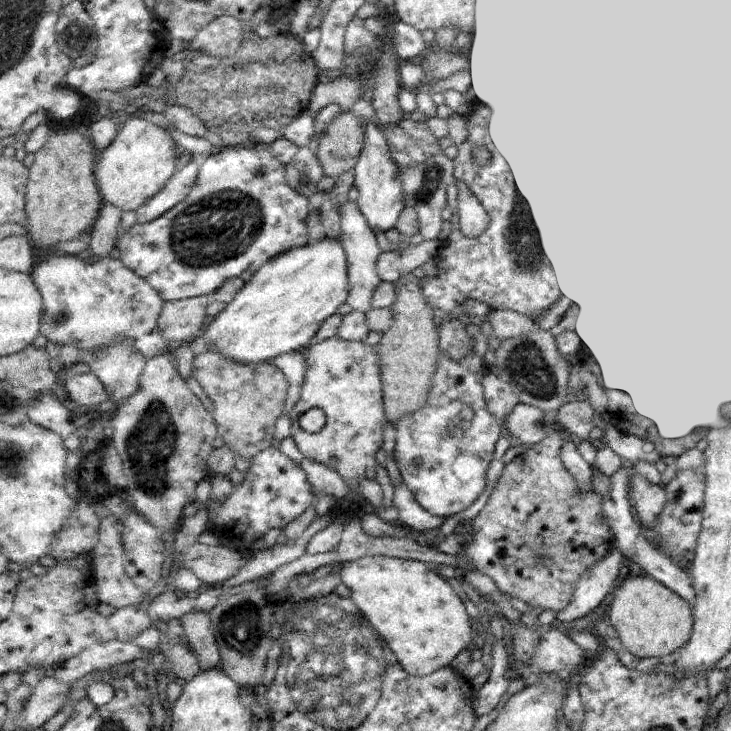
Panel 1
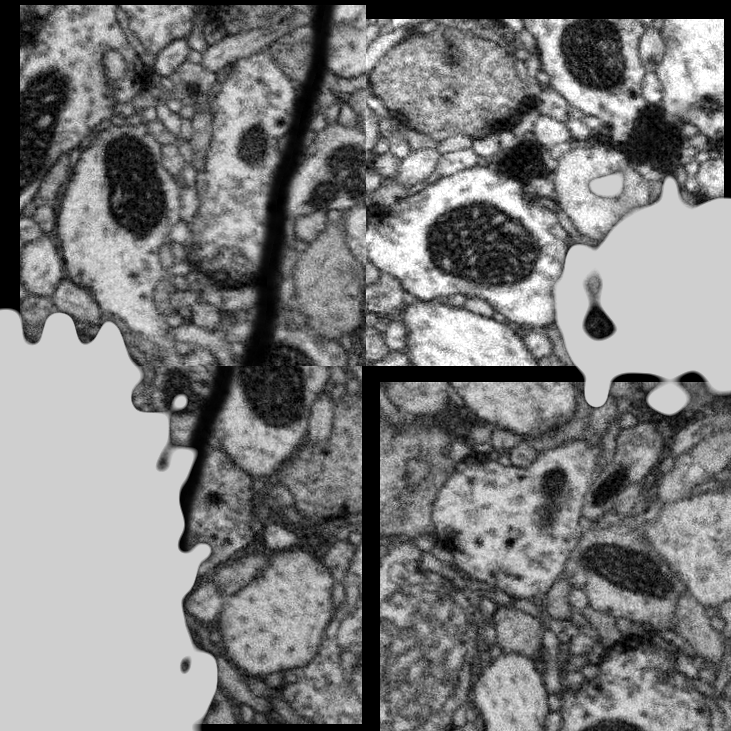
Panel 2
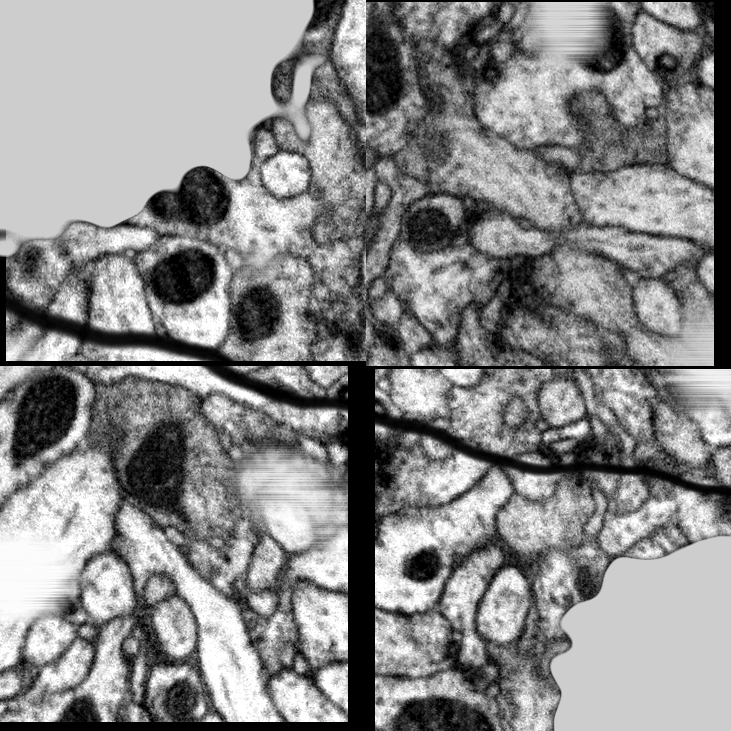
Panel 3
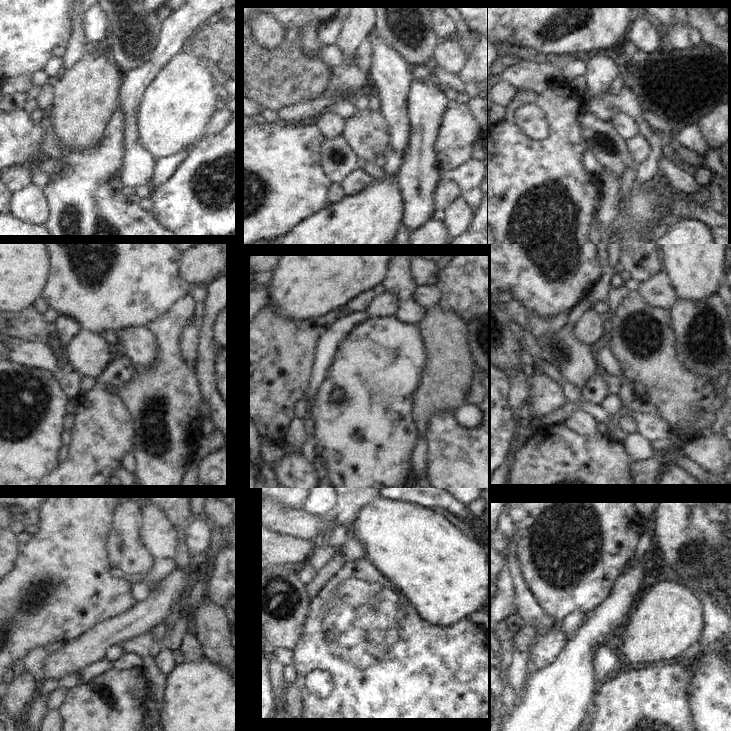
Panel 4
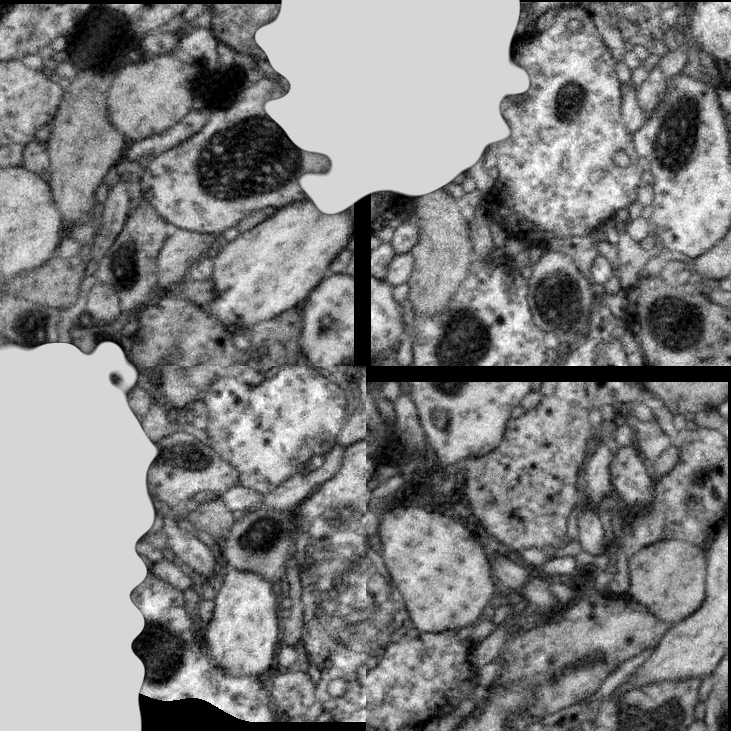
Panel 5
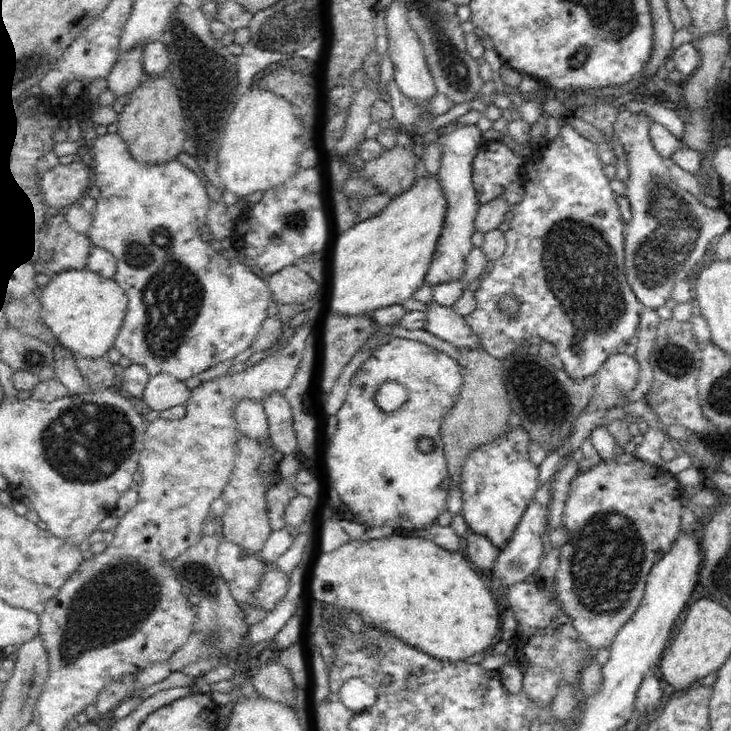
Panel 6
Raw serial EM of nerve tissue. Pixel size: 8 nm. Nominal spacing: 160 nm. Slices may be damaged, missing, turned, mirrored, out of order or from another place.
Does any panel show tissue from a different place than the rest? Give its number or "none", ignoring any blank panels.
3

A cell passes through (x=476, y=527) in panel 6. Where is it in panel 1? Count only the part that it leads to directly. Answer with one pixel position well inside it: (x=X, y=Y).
(x=443, y=452)

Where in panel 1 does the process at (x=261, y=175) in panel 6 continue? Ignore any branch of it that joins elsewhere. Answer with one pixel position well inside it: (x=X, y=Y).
(x=143, y=158)

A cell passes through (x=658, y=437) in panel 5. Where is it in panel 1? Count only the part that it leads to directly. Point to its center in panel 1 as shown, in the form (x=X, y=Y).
(x=649, y=500)

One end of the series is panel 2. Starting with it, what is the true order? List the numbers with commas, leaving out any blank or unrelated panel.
2, 5, 1, 4, 6

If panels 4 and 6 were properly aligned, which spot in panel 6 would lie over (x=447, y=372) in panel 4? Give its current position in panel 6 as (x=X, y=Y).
(x=474, y=390)

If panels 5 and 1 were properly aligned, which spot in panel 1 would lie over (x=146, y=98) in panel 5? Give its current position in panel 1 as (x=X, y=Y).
(x=117, y=174)

